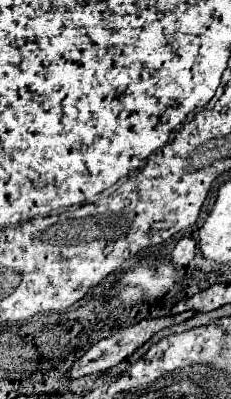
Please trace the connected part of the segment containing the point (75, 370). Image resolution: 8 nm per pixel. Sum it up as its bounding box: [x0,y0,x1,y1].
[65,310,195,380]

